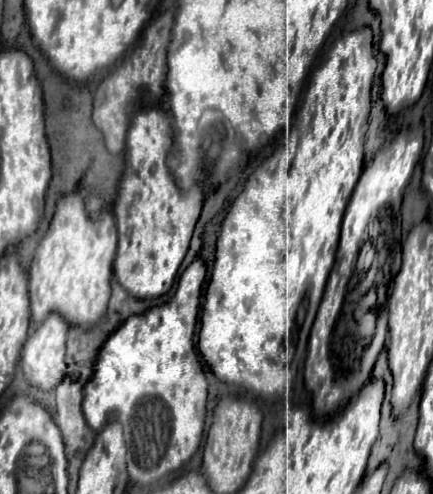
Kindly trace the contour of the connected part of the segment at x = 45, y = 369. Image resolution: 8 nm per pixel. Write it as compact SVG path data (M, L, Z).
M51 312L41 324L37 324L21 350L21 370L25 374L25 378L29 380L31 386L37 386L41 390L53 390L65 372L65 340L67 340L67 332L69 332L69 322L65 318L61 318L61 314Z

